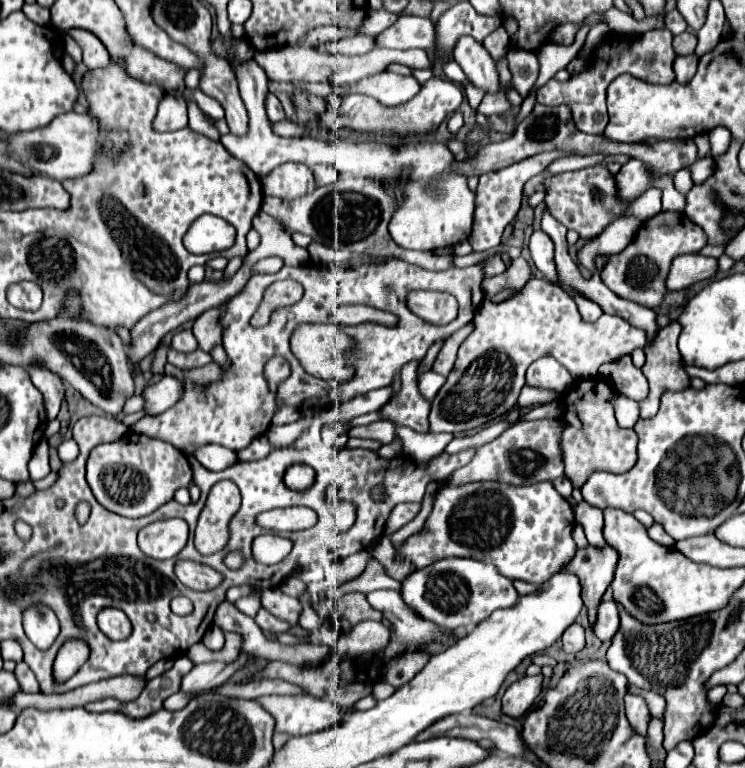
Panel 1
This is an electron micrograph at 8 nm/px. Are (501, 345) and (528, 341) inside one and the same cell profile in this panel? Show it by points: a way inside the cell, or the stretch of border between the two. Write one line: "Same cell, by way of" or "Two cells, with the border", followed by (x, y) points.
Same cell, by way of (515, 335)

